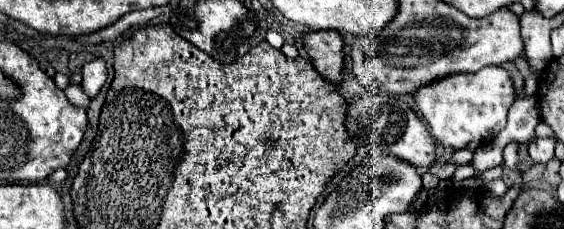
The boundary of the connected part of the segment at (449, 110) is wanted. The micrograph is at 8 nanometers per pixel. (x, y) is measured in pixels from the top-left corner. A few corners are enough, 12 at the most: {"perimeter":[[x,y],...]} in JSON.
{"perimeter":[[504,67],[412,93],[446,149],[490,143],[516,101]]}

